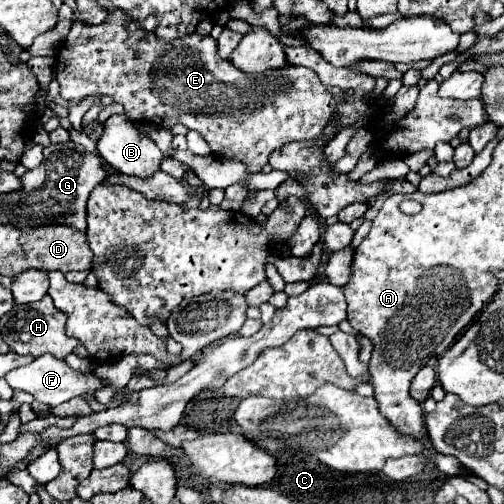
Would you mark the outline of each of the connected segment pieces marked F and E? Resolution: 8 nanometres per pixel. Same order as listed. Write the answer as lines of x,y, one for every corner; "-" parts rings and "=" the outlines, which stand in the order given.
49,354
35,358
31,364
23,366
23,368
11,370
5,380
9,382
9,386
13,390
25,390
25,392
33,394
37,402
47,404
51,408
53,406
59,406
63,402
69,402
71,398
77,398
77,396
79,398
85,398
85,396
95,398
97,390
105,384
105,380
101,376
97,376
95,372
85,372
85,374
83,372
77,372
77,370
69,368
65,360
57,360
55,356
49,356
=
111,12
99,26
85,26
85,24
73,24
71,26
71,32
59,52
59,66
55,70
55,78
59,80
61,84
61,98
67,100
67,102
79,102
83,100
85,96
89,94
105,94
109,98
113,98
113,102
121,104
125,114
133,120
133,122
149,122
149,124
157,124
157,126
165,126
165,128
171,128
173,124
183,124
191,130
197,130
205,142
211,146
211,152
217,154
217,156
223,156
223,158
231,158
231,160
239,160
243,162
249,172
261,172
261,168
267,164
269,160
269,154
277,148
281,148
283,144
291,142
291,140
311,140
311,138
317,138
321,134
321,130
327,126
327,120
329,116
335,112
335,104
341,100
341,90
333,88
333,86
325,86
321,84
321,80
317,78
317,74
309,68
301,68
301,66
285,66
285,68
279,68
279,70
273,70
265,76
251,76
251,74
245,74
241,70
237,70
229,60
223,60
219,54
217,54
217,40
211,38
211,36
201,36
201,34
191,34
191,36
183,36
183,38
177,38
177,40
161,40
157,38
155,34
151,32
143,32
133,20
129,20
123,12

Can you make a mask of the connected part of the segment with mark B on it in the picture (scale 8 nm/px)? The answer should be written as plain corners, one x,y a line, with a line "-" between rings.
115,114
105,122
105,132
97,142
97,150
111,168
119,170
121,174
139,178
149,178
155,172
159,172
163,160
163,154
157,148
157,144
145,132
139,132
139,128
125,114

